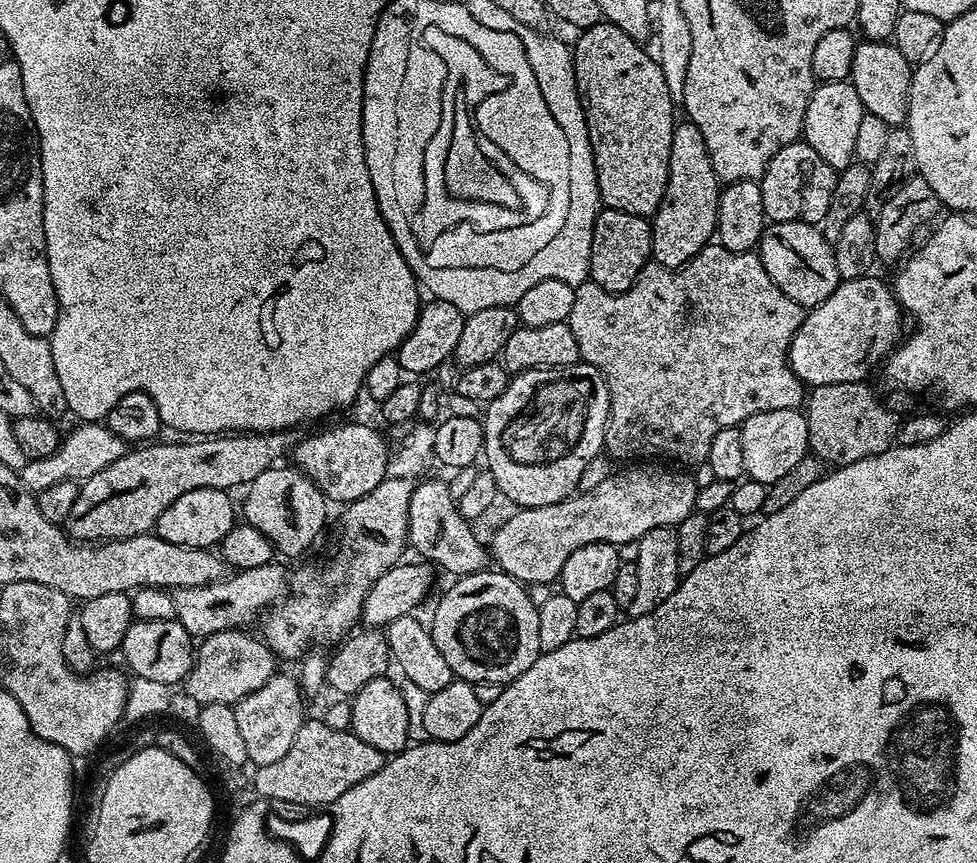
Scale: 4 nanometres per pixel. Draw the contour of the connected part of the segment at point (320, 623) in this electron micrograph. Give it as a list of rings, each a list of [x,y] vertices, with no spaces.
[[[385,478],[370,494],[343,509],[336,553],[324,565],[304,564],[293,576],[291,573],[284,599],[263,617],[262,640],[273,655],[281,661],[296,662],[315,645],[315,640],[329,640],[336,646],[357,627],[370,586],[398,564],[404,544],[406,548],[409,543],[408,511],[413,487],[411,479]]]

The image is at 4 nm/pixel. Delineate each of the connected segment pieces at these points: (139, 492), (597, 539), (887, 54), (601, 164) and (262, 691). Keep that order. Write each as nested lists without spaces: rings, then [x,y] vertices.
[[[296,430],[283,432],[265,432],[263,434],[217,434],[207,438],[188,438],[185,444],[160,444],[148,442],[143,446],[133,447],[125,451],[118,462],[110,462],[106,470],[98,470],[94,478],[80,484],[80,493],[74,502],[74,510],[70,510],[70,518],[66,531],[77,542],[103,542],[106,540],[121,540],[135,536],[147,536],[153,531],[162,518],[162,510],[182,498],[182,494],[190,494],[190,490],[233,490],[243,489],[252,484],[258,474],[267,468],[275,468],[280,460],[289,455],[292,449],[300,443],[302,436]]]
[[[644,466],[621,467],[624,468],[621,472],[598,481],[589,492],[581,491],[557,504],[513,511],[513,516],[493,534],[492,544],[490,540],[490,556],[495,567],[525,586],[548,584],[551,580],[553,583],[559,581],[562,566],[566,566],[566,558],[570,558],[574,550],[591,544],[631,545],[655,528],[675,528],[690,513],[696,511],[698,480],[687,476],[684,473],[687,471],[671,472],[668,468],[640,467]]]
[[[865,39],[857,43],[854,50],[854,66],[850,83],[858,90],[858,98],[865,112],[882,118],[889,126],[900,126],[907,121],[908,103],[910,102],[910,82],[914,66],[902,58],[895,43],[883,40]]]
[[[601,22],[583,29],[574,44],[574,63],[578,80],[582,85],[584,121],[588,123],[588,141],[596,167],[596,181],[600,191],[600,203],[614,210],[626,210],[626,214],[638,214],[645,218],[656,215],[658,206],[666,194],[668,167],[670,166],[670,142],[678,117],[672,113],[674,101],[662,78],[660,63],[651,51],[644,49],[641,41],[630,38],[626,30]]]
[[[277,674],[269,678],[267,684],[258,686],[256,692],[234,705],[238,727],[246,742],[249,765],[256,768],[270,766],[270,762],[278,762],[278,758],[290,751],[290,745],[294,743],[294,734],[298,734],[306,719],[304,703],[306,697],[300,690],[297,677]]]

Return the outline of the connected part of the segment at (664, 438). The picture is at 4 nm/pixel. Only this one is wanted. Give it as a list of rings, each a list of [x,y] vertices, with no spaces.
[[[709,242],[704,249],[690,262],[680,268],[667,268],[655,262],[649,262],[638,274],[638,278],[625,292],[607,292],[602,286],[591,282],[575,285],[574,306],[570,306],[567,324],[578,338],[578,350],[581,361],[594,366],[604,376],[610,394],[610,410],[608,425],[604,431],[604,447],[607,455],[612,455],[620,462],[640,462],[643,456],[665,456],[668,460],[677,460],[677,465],[703,465],[710,454],[710,442],[714,442],[718,430],[735,428],[743,424],[746,418],[754,414],[762,414],[766,410],[790,410],[800,408],[806,400],[806,385],[796,377],[794,370],[788,365],[788,348],[792,344],[794,334],[802,326],[806,310],[798,302],[786,298],[778,286],[774,286],[774,278],[766,274],[766,266],[762,266],[759,255],[751,252],[731,252],[718,242]]]

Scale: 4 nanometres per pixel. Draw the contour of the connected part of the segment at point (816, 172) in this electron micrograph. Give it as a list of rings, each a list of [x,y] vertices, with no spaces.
[[[797,142],[782,146],[782,150],[770,158],[770,166],[766,166],[758,181],[765,217],[772,222],[797,220],[803,224],[819,225],[826,218],[826,210],[830,210],[837,175],[837,169],[822,162],[809,144]]]

